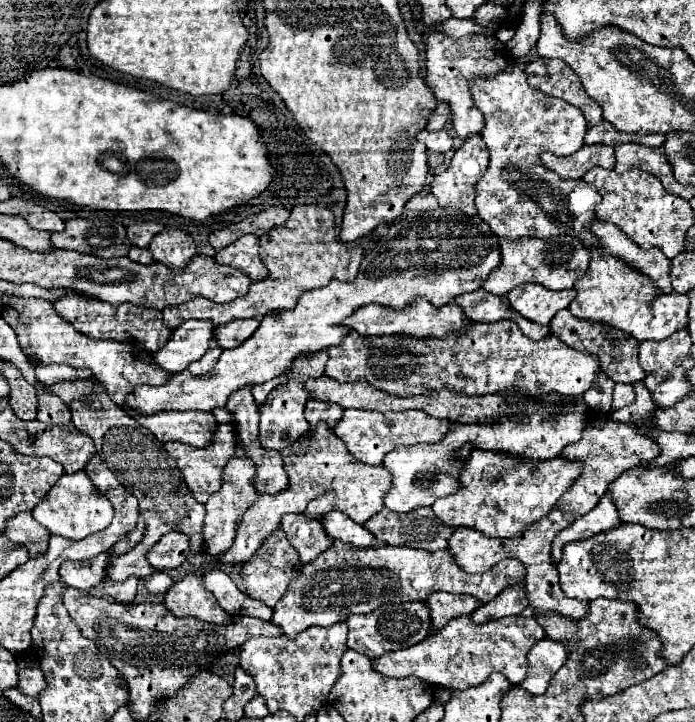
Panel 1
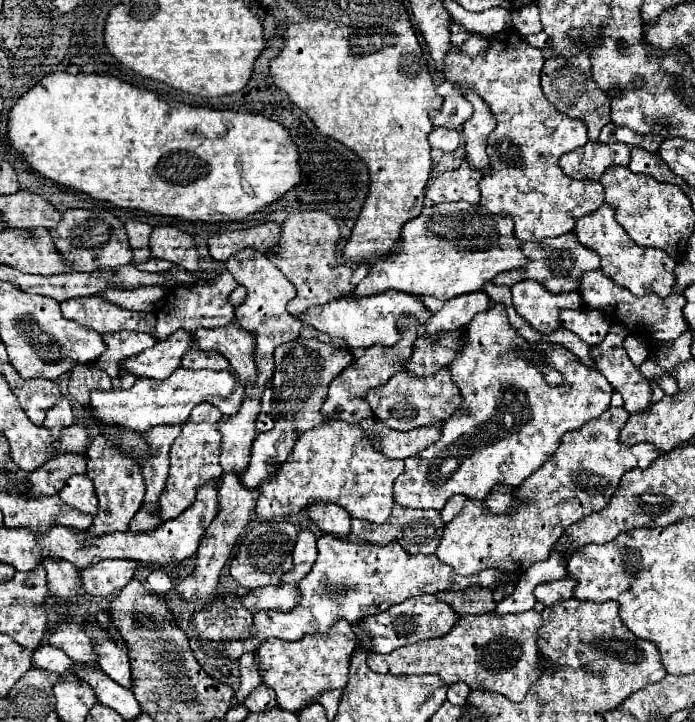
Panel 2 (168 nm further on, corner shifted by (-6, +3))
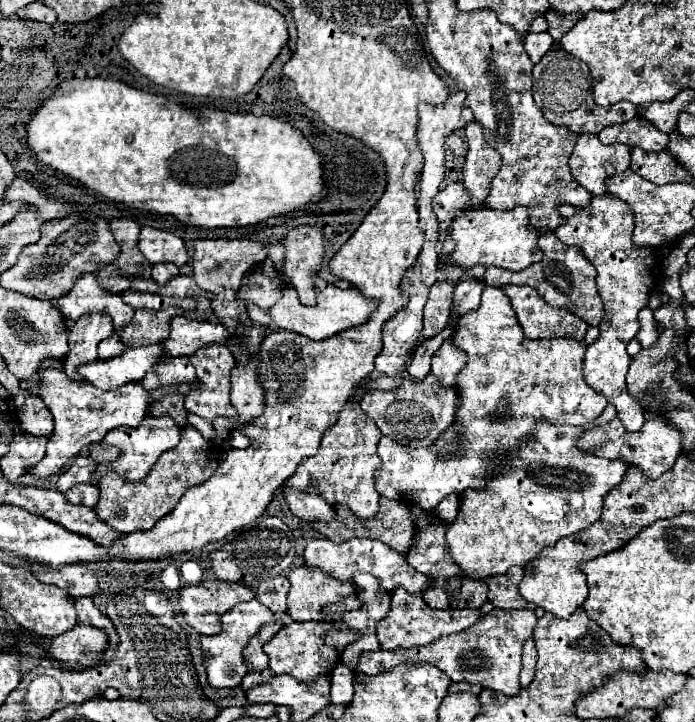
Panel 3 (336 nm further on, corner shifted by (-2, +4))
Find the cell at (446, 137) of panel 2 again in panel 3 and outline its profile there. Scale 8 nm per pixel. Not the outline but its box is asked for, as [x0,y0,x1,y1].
[446,134,466,156]

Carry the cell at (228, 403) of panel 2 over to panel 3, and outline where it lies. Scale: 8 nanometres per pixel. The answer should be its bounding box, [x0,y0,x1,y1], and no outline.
[184,346,236,420]

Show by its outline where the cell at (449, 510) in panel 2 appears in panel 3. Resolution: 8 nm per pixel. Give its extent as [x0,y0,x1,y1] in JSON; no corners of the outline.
[436,494,456,524]

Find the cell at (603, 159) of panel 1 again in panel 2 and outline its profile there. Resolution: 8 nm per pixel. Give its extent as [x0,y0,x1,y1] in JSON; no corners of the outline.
[560,141,630,181]

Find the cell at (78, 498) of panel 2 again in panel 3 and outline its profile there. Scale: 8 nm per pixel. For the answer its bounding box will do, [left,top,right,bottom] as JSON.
[66,484,98,508]

